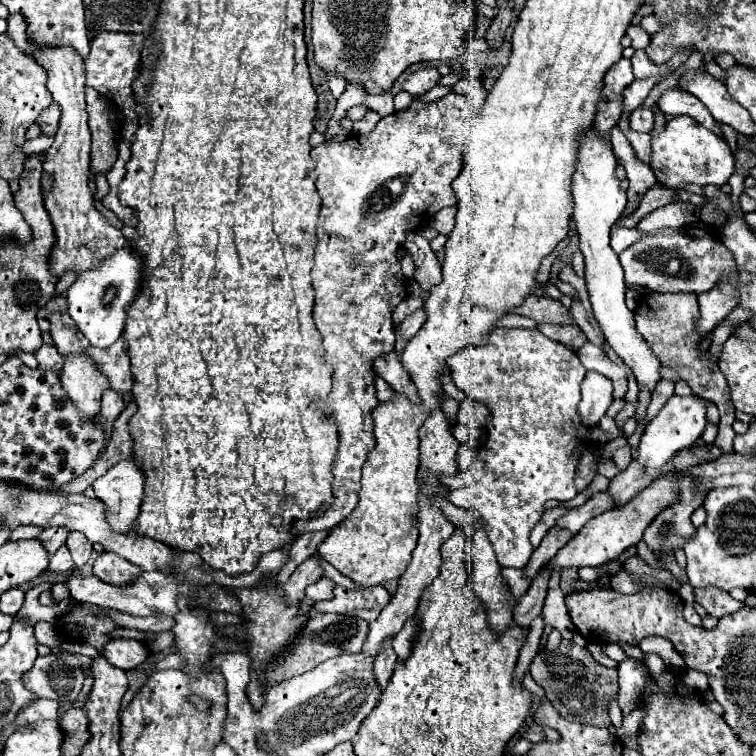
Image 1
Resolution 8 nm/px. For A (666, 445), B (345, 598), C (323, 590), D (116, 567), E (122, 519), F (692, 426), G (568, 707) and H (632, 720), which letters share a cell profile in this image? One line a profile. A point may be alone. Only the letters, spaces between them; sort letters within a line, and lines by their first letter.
A F
B
C
D
E
G
H

